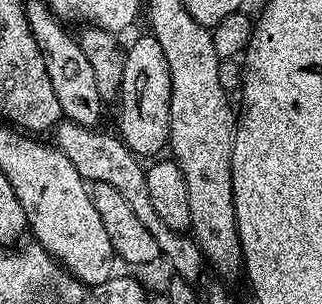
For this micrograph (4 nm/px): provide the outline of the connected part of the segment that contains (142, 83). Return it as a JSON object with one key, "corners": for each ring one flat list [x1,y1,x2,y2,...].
{"corners":[[143,34,143,38,138,38,131,46,125,47,124,80,120,84,116,103,116,134,139,159,150,160,161,155,167,149,170,140,172,80,168,76,168,59,164,57,164,48,160,48,160,43,154,39,153,34]]}

